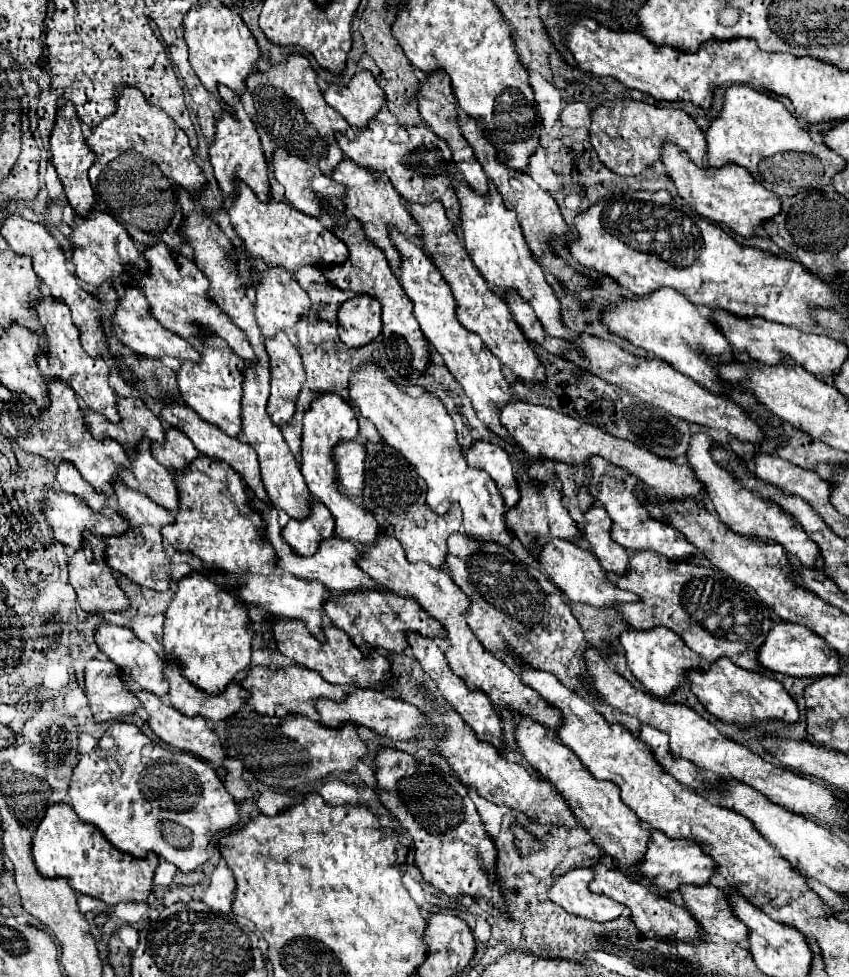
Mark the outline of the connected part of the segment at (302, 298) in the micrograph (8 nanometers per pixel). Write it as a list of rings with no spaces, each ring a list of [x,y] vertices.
[[[268,265],[264,271],[258,273],[258,277],[260,277],[260,283],[256,285],[254,309],[256,309],[256,321],[258,321],[262,335],[274,337],[274,333],[278,329],[294,329],[296,323],[300,321],[300,317],[310,307],[310,299],[308,299],[306,291],[296,283],[294,275],[280,265],[276,265],[276,267]]]

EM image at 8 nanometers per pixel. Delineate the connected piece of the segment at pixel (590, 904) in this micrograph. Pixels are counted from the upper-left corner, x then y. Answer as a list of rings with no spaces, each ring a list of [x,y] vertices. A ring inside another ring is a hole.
[[[590,867],[566,871],[552,883],[552,887],[548,889],[548,897],[572,915],[588,917],[592,921],[612,921],[620,917],[624,909],[620,903],[588,889],[592,875],[594,871]]]

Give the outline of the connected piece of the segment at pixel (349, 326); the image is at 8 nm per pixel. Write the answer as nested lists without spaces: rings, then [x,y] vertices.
[[[358,293],[348,299],[338,309],[338,333],[346,347],[362,347],[374,341],[382,331],[380,321],[380,303],[366,295]]]

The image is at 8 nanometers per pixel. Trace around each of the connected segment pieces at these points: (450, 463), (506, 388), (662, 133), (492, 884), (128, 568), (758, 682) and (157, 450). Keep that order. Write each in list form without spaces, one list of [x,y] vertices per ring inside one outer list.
[[[362,363],[350,377],[350,403],[356,411],[374,423],[382,439],[402,453],[428,485],[426,505],[434,513],[444,513],[452,503],[460,503],[464,513],[464,533],[480,541],[508,545],[512,541],[504,523],[504,501],[490,475],[470,467],[456,441],[452,417],[442,401],[420,385],[400,385],[392,381],[378,363]]]
[[[388,225],[388,235],[390,235],[392,245],[400,253],[398,281],[402,285],[406,297],[412,299],[412,303],[414,303],[414,317],[416,317],[424,337],[442,355],[448,371],[456,377],[456,381],[462,385],[462,389],[470,397],[470,401],[478,413],[478,419],[490,431],[494,431],[496,435],[500,435],[512,443],[512,439],[508,439],[508,433],[500,425],[500,415],[498,415],[500,407],[504,407],[504,403],[508,403],[512,399],[512,389],[500,371],[500,361],[482,343],[480,335],[464,329],[458,323],[456,303],[452,299],[452,293],[448,291],[444,279],[440,279],[440,271],[436,271],[434,263],[424,255],[424,251],[418,245],[414,245],[408,237],[400,235],[400,231],[396,231],[396,227],[392,227],[392,225]]]
[[[604,101],[602,105],[598,105],[592,113],[590,113],[592,125],[590,125],[590,143],[596,149],[600,161],[614,173],[618,175],[640,175],[648,165],[652,165],[654,161],[660,159],[660,145],[662,141],[672,141],[678,147],[682,147],[688,157],[702,167],[708,167],[706,163],[702,163],[704,159],[704,151],[706,151],[706,139],[704,133],[700,131],[700,127],[694,123],[694,119],[690,115],[686,115],[680,109],[672,109],[672,107],[660,107],[660,105],[650,105],[644,101]]]
[[[380,747],[374,755],[374,763],[380,803],[414,839],[414,863],[424,881],[448,897],[480,897],[502,909],[504,899],[494,875],[496,847],[460,779],[444,767],[422,763],[392,747]]]
[[[114,483],[114,495],[118,497],[118,513],[122,515],[124,521],[130,523],[130,527],[116,537],[106,537],[106,549],[104,549],[104,563],[112,567],[114,571],[130,577],[142,587],[154,589],[154,591],[166,591],[170,583],[170,563],[168,557],[164,555],[164,545],[162,545],[162,535],[160,529],[174,519],[174,511],[168,511],[152,499],[144,497],[138,491],[128,489],[122,483]]]
[[[718,659],[710,663],[706,669],[688,671],[686,679],[690,681],[690,691],[698,697],[698,701],[706,707],[706,711],[722,721],[732,721],[740,725],[750,725],[762,719],[782,719],[786,723],[794,723],[798,719],[798,707],[794,699],[784,691],[782,683],[764,675],[742,669],[734,665],[730,659]]]
[[[176,427],[166,429],[164,443],[152,443],[152,455],[166,469],[184,469],[192,459],[200,455],[194,443]]]

